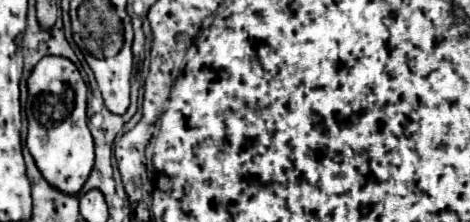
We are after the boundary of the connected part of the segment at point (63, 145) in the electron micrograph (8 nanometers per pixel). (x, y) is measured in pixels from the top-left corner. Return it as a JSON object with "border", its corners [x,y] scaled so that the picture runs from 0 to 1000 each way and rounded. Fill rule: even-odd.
{"border":[[[115,248],[85,266],[60,356],[55,518],[55,653],[89,797],[128,869],[162,878],[200,761],[200,635],[183,563],[183,383],[153,275]]]}

